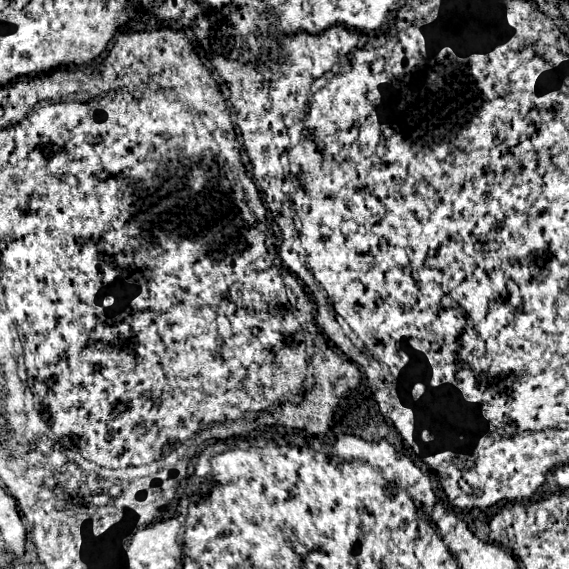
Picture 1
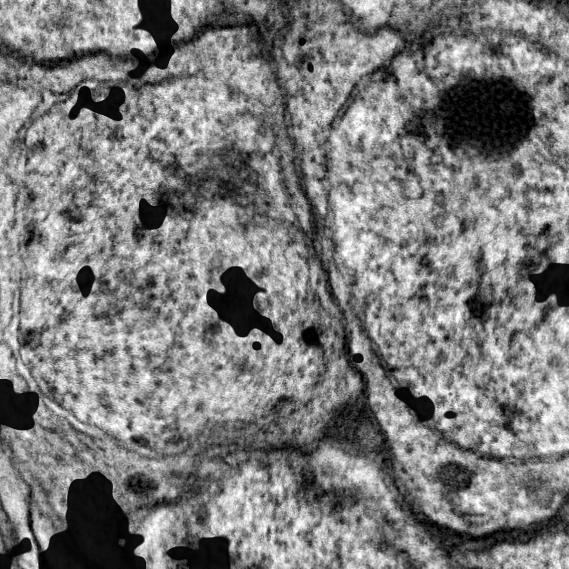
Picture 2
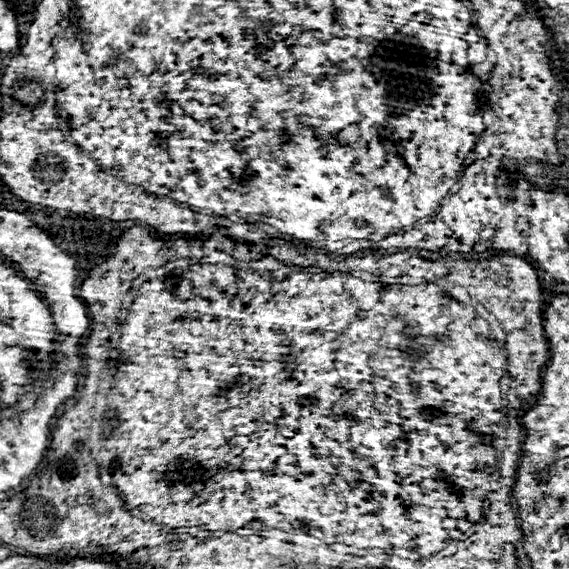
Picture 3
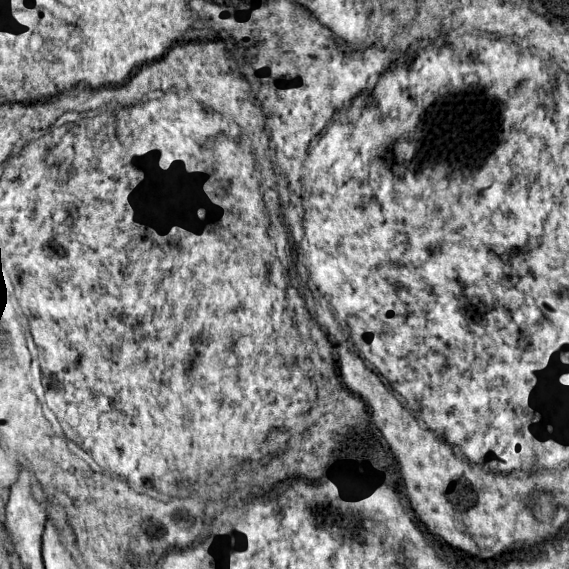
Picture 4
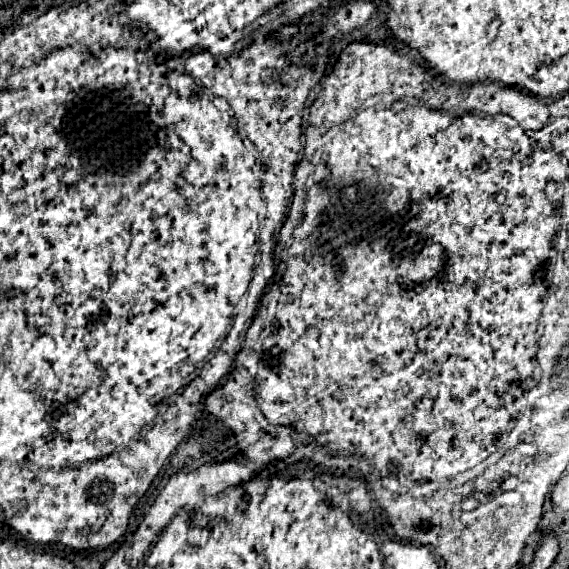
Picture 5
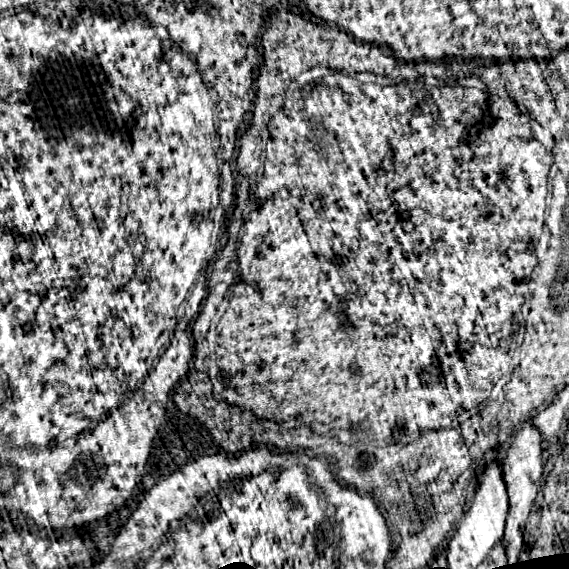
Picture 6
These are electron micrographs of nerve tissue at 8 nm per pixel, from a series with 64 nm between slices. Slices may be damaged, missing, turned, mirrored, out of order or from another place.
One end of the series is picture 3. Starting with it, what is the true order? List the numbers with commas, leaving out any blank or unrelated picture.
3, 6, 4, 2, 5, 1

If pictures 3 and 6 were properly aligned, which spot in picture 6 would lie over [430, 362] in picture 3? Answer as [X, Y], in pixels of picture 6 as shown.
[341, 136]

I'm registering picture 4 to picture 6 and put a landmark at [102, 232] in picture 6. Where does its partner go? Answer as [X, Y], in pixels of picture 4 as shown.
[430, 255]

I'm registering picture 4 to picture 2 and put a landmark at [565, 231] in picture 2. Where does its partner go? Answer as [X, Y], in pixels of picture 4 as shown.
[536, 249]

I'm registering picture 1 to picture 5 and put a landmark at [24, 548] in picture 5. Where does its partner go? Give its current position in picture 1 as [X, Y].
[533, 500]

